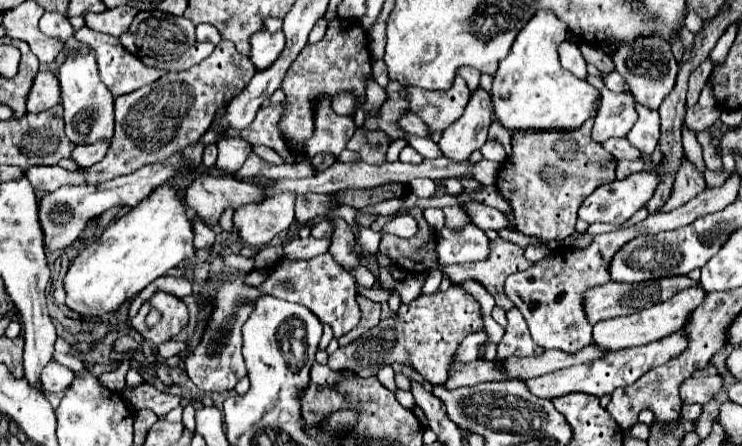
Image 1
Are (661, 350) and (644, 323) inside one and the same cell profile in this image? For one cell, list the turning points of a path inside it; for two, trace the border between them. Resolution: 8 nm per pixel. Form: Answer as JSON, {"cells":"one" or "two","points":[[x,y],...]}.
{"cells":"two","points":[[609,350],[649,345],[650,343],[661,341],[663,338],[670,337],[671,334],[678,331],[685,330]]}

